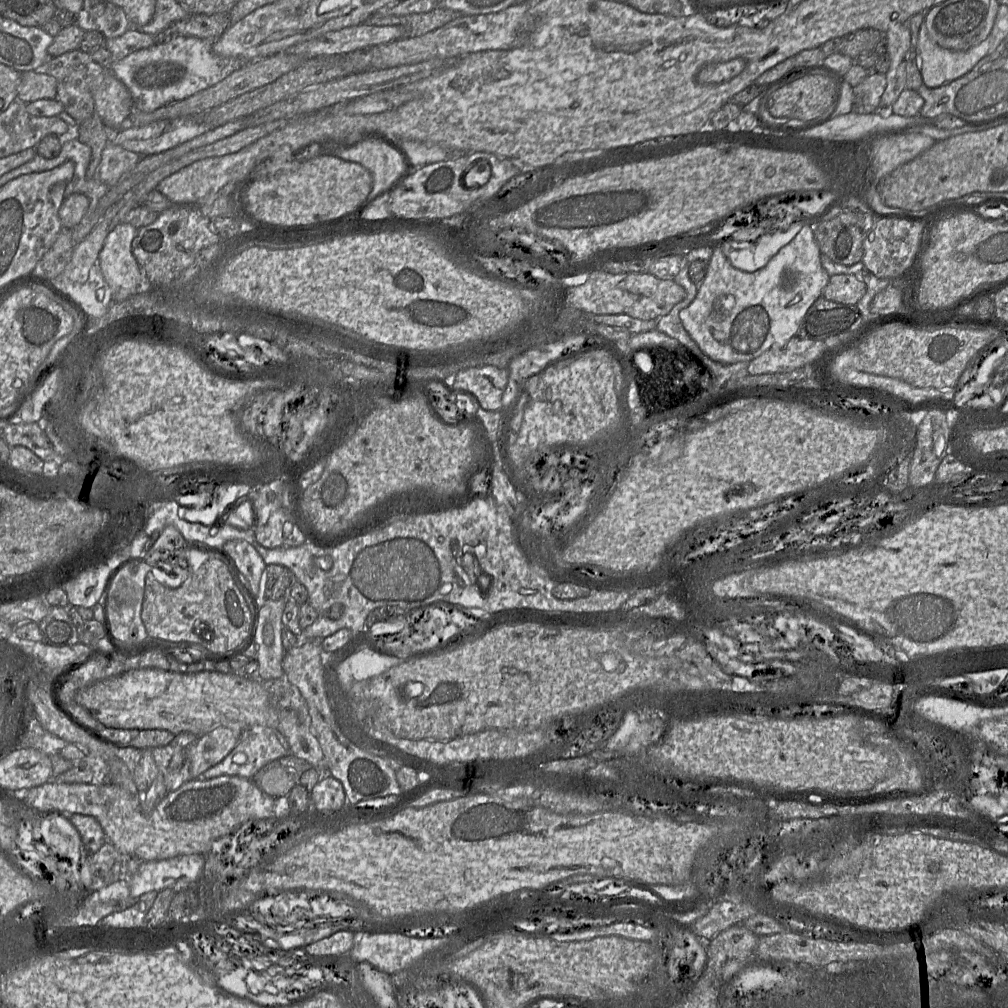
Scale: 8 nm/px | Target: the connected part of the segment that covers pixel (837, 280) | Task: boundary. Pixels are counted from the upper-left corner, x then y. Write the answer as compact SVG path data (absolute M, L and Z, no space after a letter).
M838 274L830 276L822 290L822 297L843 304L856 305L866 292L866 284L854 275Z

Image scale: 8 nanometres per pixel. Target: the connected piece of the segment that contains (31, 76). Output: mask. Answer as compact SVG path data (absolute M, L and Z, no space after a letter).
M26 71L21 73L17 98L25 103L40 99L55 99L57 82L44 71Z

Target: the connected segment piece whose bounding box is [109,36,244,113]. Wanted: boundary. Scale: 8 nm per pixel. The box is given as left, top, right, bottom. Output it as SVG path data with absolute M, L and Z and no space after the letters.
M195 36L160 40L115 60L109 69L129 90L135 111L153 112L217 84L242 66L242 60L217 56L212 49L213 41Z

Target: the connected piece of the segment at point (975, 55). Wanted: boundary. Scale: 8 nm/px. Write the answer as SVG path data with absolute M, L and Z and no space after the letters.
M924 19L918 34L917 51L920 56L920 72L923 84L928 88L937 88L971 71L982 58L990 54L990 42L986 38L979 45L964 51L952 51L942 48L930 38Z

